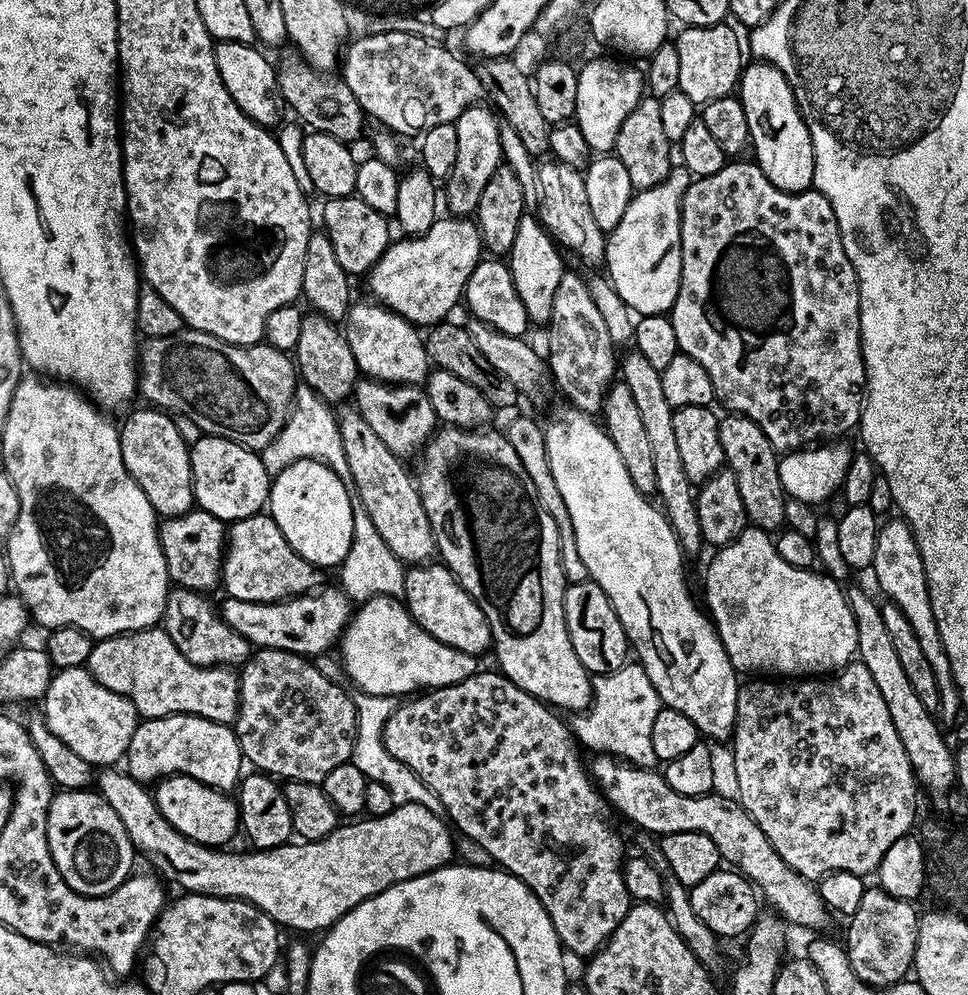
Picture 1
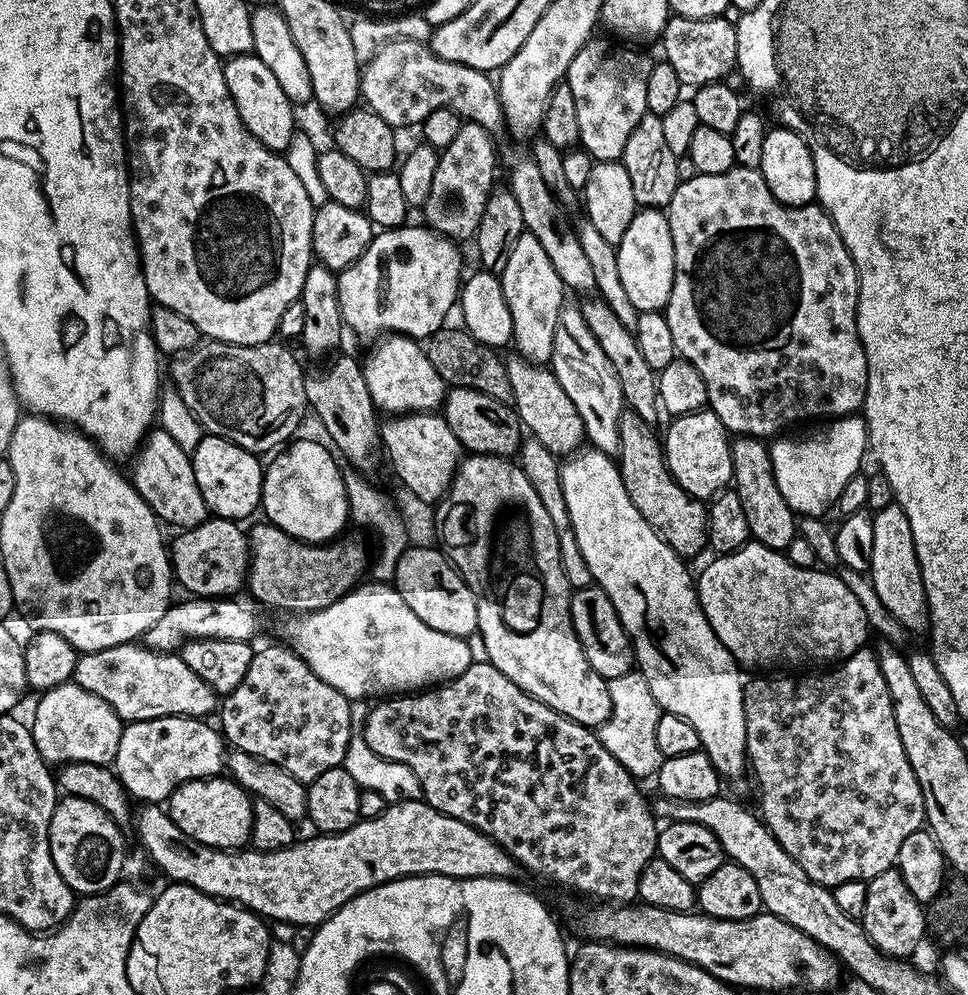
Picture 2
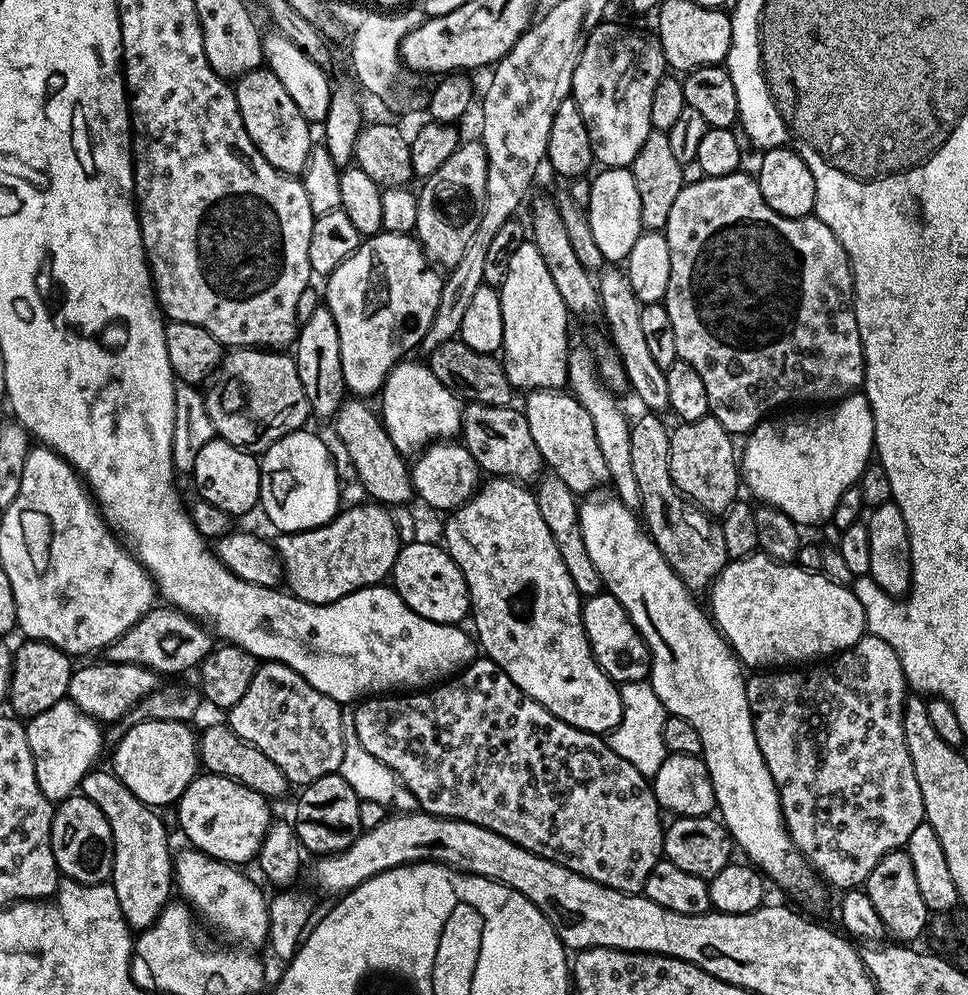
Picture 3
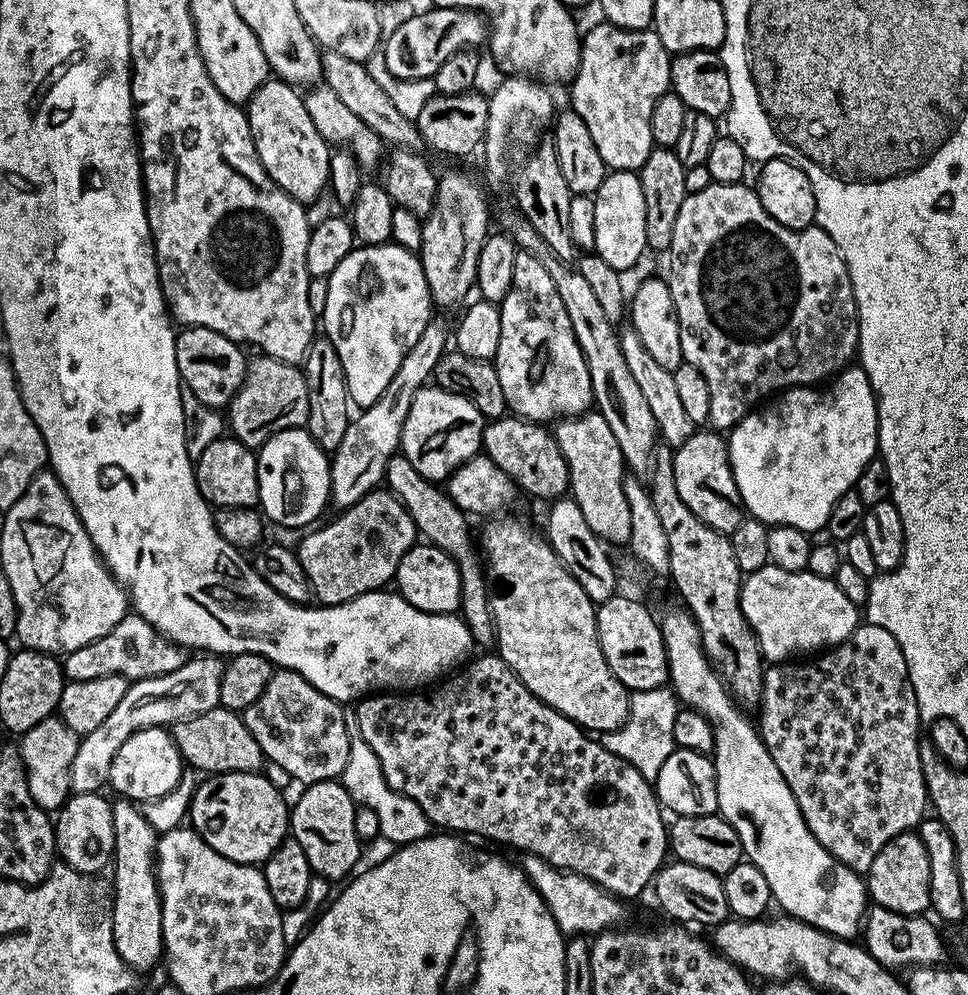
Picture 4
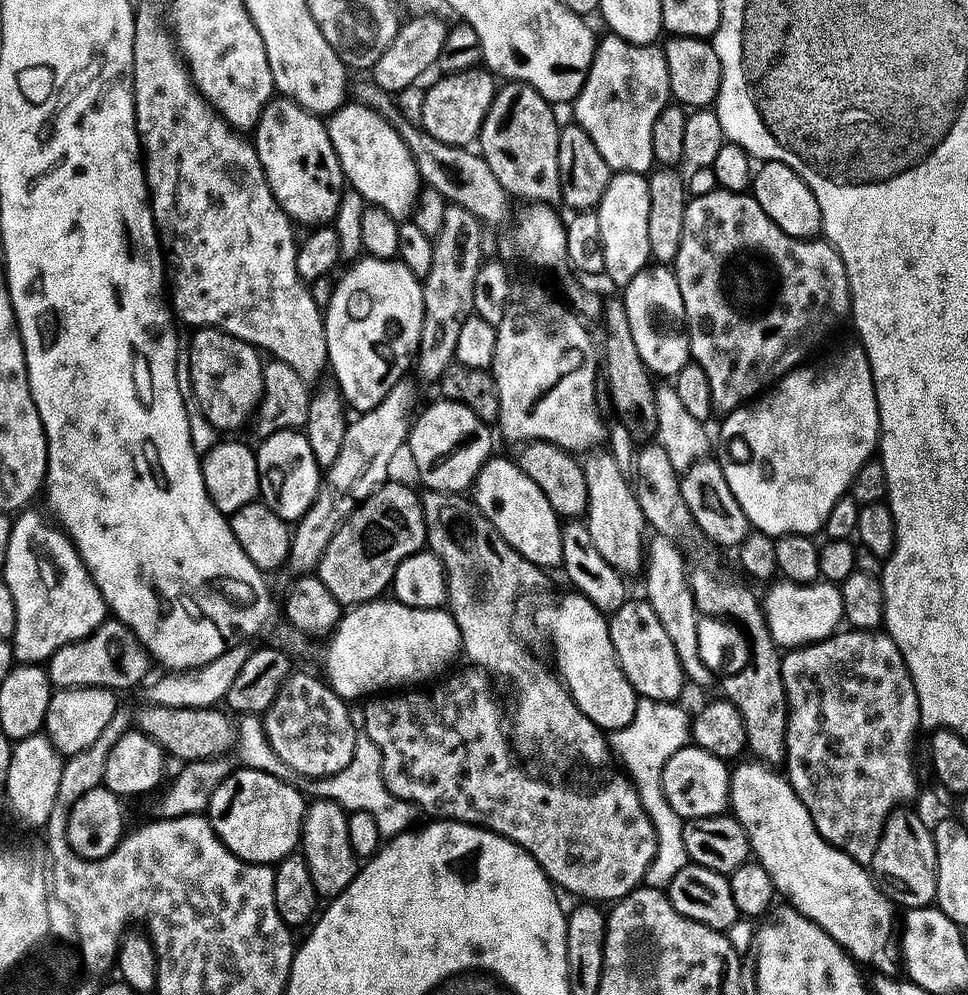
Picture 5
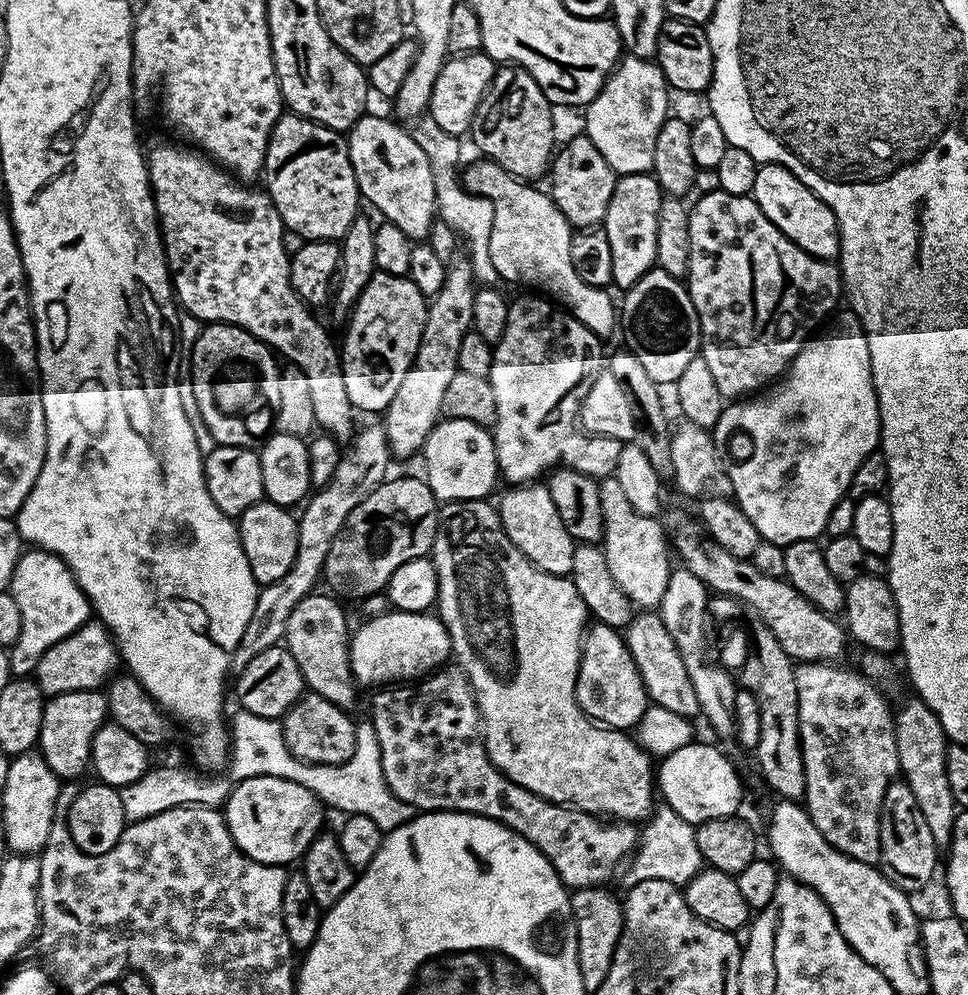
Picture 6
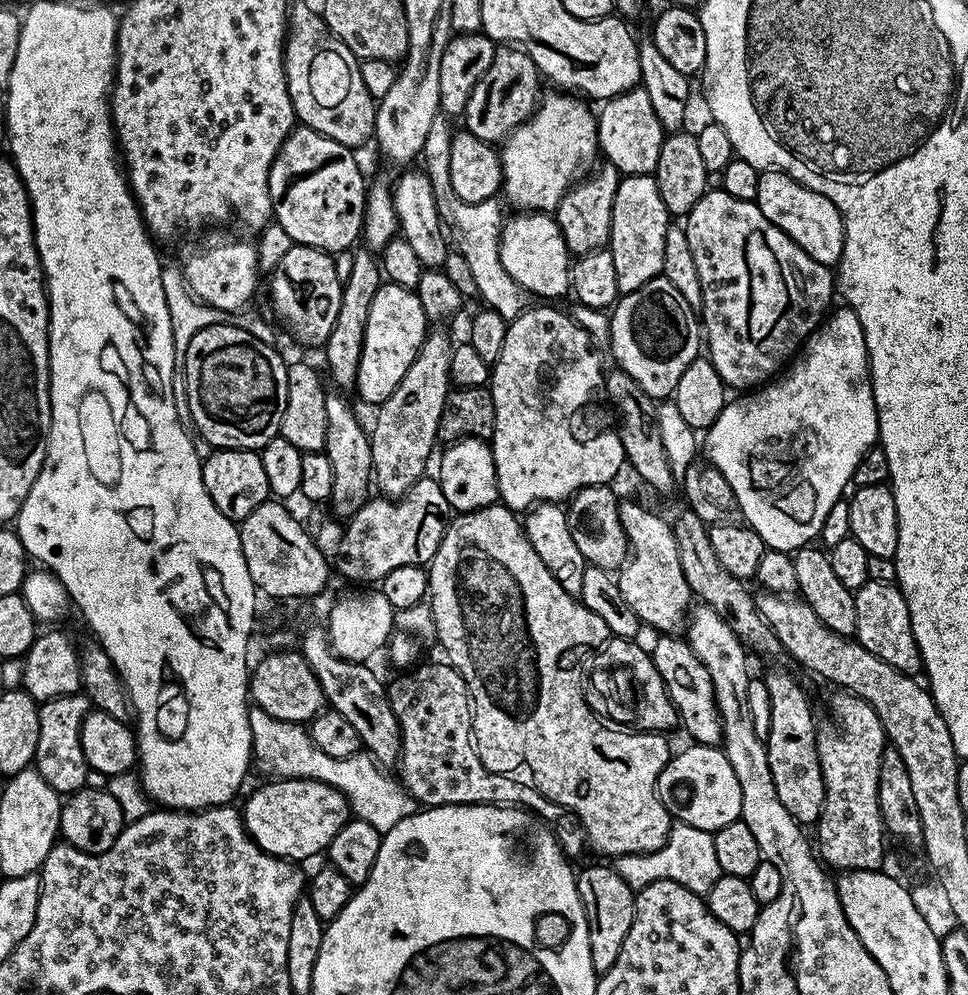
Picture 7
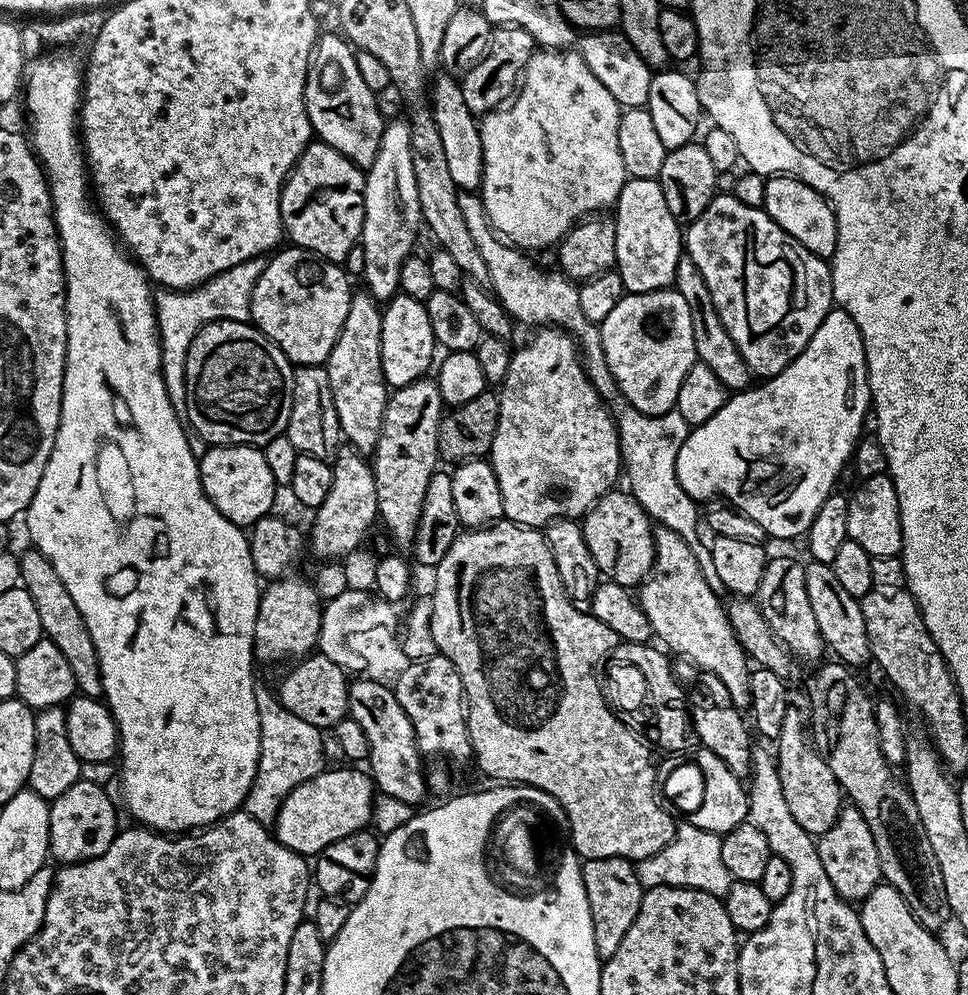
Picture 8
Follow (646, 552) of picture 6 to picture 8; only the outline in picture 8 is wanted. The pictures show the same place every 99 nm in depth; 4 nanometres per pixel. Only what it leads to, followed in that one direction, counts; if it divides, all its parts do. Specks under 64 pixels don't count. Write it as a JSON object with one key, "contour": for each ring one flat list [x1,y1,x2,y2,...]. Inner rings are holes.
{"contour":[[657,527,653,531,652,537,656,543,656,557,652,563,652,569,648,571,648,576,644,579,643,584,639,585,638,599,646,618,650,618,653,637,657,641,660,639,661,642,659,641,659,643,673,657,689,660,699,670,713,673,716,677,721,678,736,708,747,709,752,702,749,682,752,668,748,656,737,640,737,635,734,634,733,627,730,626,727,609,723,601,720,602,716,590,708,587,692,550,678,534,674,534,674,530]]}

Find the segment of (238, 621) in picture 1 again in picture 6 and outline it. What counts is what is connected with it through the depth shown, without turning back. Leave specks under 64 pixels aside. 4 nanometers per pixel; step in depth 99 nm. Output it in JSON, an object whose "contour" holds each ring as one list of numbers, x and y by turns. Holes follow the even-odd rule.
{"contour":[[89,622,74,630,74,634,62,638,62,642,54,642,54,646,50,646,50,650,46,650,42,658,38,658,34,679,48,698,74,690,94,692,107,685,117,671,116,664,120,663,116,641,113,640,112,633,108,631,106,625]]}

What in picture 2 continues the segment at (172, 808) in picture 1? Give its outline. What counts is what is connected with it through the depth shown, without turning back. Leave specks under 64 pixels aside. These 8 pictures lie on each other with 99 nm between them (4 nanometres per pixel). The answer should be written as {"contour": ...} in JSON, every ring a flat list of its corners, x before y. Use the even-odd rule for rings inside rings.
{"contour":[[219,775,178,785,166,801,166,811,190,838,211,848,240,850,252,838,252,802,253,797,241,784]]}

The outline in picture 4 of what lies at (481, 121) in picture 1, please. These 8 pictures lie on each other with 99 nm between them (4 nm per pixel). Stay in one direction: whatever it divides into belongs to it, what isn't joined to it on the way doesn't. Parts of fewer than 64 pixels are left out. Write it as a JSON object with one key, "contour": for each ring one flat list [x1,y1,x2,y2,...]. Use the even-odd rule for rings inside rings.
{"contour":[[448,172,445,176,443,173,436,186,434,206,422,223,422,246,418,255,433,305,437,309,463,305,476,282,478,254,490,235,483,190,464,172]]}

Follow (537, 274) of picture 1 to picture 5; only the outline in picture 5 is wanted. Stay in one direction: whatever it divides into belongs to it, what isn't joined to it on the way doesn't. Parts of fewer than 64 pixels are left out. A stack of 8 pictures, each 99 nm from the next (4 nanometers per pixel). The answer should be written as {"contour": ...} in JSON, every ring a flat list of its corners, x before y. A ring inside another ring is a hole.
{"contour":[[524,280,513,283,510,290,510,298,506,306,506,314,502,314,502,322,496,325,496,349,490,369,492,376,498,386,498,398,500,399,500,419,498,421,498,432,508,440,520,440,519,442,531,442,533,440,545,440,551,444,557,444,559,448,565,448,573,454,588,454,599,449,607,441,609,429,604,424,602,411,600,410,596,392,596,380,598,384,598,348,592,345,592,336,584,329,585,321,572,310,563,299,555,300,546,289,532,280]]}

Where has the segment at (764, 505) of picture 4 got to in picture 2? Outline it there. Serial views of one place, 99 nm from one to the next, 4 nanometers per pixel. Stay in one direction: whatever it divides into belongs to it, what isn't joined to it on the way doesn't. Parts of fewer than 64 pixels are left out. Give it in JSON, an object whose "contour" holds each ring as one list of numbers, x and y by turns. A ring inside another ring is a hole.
{"contour":[[863,415,841,416,827,421,825,428,812,432,803,440,800,436,784,434,771,441,768,453,772,463,774,482,782,490,782,498,793,512,803,516,823,517,824,511,835,505,846,482,861,471,864,451,869,451,868,423]]}

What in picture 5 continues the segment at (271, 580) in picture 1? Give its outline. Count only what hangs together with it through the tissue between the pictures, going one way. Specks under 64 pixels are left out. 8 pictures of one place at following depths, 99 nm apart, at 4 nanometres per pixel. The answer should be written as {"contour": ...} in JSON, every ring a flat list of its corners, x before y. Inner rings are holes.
{"contour":[[385,482,379,490,370,494,355,510,348,515,348,520,342,522,338,534,330,538,330,546,326,546,326,554,322,554,318,575,320,581,334,594,334,598,342,606,366,604,385,595,386,589,394,578,394,570,410,554,421,551,428,539,424,511,420,505,420,496,412,488,404,484]]}

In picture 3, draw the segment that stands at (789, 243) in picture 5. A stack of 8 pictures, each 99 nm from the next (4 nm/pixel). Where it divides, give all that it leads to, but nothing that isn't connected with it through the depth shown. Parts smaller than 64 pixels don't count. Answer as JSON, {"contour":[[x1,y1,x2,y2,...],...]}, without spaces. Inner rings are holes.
{"contour":[[739,170,725,177,704,176,685,183,670,210,670,218,663,228,666,242,670,246,670,282,662,301,666,314,670,314,670,326,674,326,674,346,679,359,698,370,706,385,708,410,712,417,722,422,724,429,733,434,747,434,765,419,775,413,783,404,791,400,820,400,816,402,835,402,842,396,851,396,864,382,864,351,858,330,856,305,852,290,852,267,848,264,846,250,834,238,830,226,814,214,802,218,786,218,778,214,762,198,762,190,755,179,752,180]]}

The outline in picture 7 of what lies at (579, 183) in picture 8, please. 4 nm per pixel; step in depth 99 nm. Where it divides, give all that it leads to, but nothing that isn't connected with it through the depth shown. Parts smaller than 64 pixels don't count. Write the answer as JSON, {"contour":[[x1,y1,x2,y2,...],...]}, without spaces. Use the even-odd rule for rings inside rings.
{"contour":[[552,90,547,96,548,93,537,103,532,117,508,135,498,152,503,199,525,213,555,213,558,202,577,180,588,175,600,152,597,113,591,112,579,95]]}

